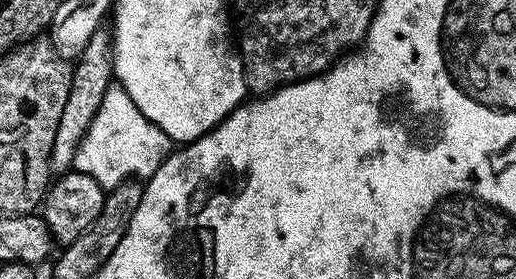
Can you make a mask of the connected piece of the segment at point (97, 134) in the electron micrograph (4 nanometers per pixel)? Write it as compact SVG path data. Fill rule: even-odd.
M113 84L105 92L77 148L74 169L81 171L85 176L93 176L93 180L97 180L104 192L110 192L122 182L151 178L172 149L171 138L165 136L165 132L161 132L157 124L153 124L143 115L141 108L137 108L133 100L129 100L122 86Z

